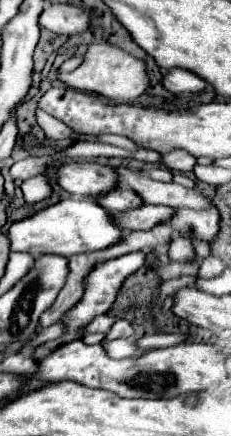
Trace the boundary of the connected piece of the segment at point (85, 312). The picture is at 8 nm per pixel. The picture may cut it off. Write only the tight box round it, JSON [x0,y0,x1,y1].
[32,253,146,361]

